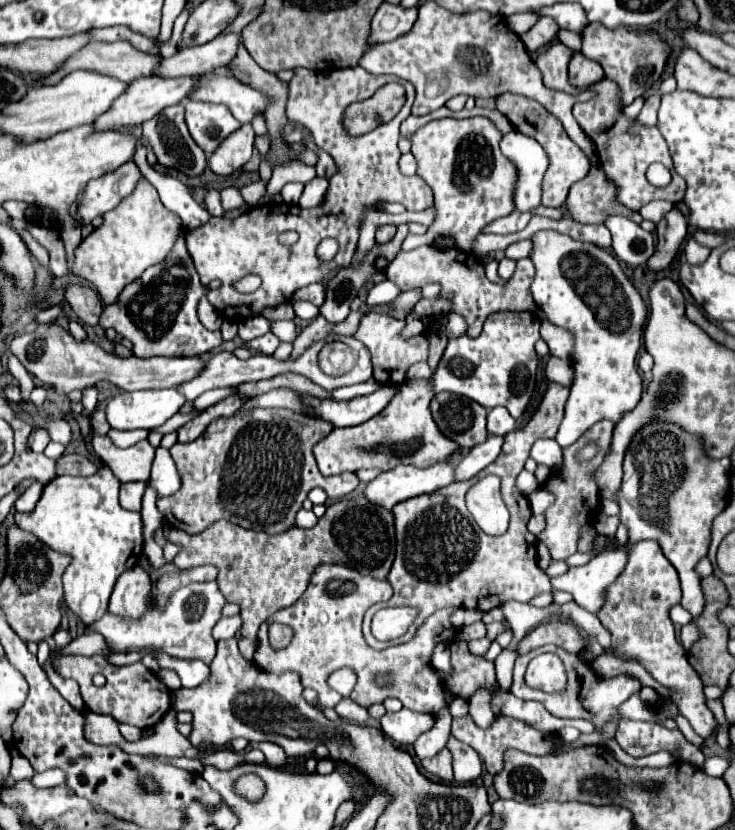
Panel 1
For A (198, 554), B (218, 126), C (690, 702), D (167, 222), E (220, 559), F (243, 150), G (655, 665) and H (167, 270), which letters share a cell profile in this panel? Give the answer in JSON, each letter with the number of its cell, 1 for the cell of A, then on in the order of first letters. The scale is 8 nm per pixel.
{"A":1,"B":2,"C":3,"D":4,"E":1,"F":5,"G":3,"H":6}

